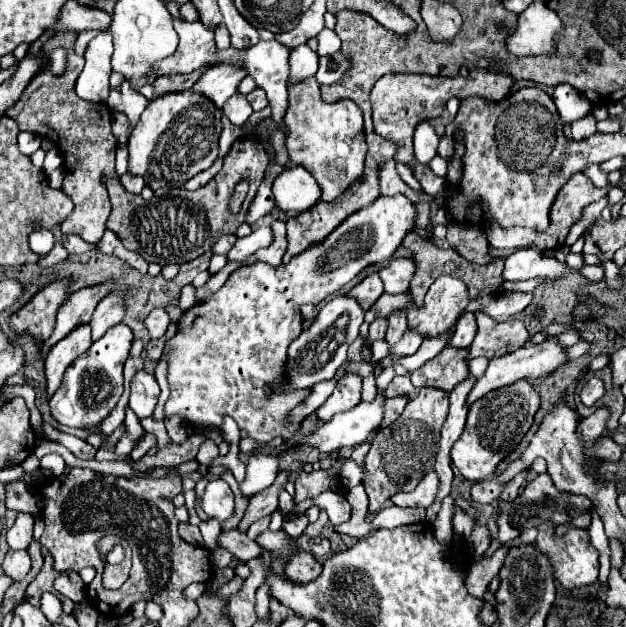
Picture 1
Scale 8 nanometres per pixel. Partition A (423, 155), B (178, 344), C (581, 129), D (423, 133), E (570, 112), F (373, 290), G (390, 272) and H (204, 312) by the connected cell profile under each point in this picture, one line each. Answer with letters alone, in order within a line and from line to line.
A D
B H
C
E
F
G

